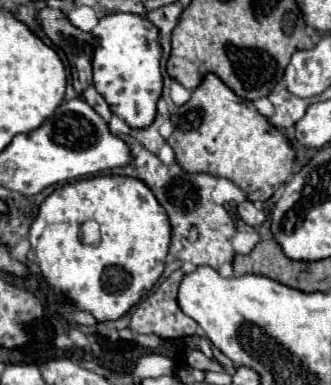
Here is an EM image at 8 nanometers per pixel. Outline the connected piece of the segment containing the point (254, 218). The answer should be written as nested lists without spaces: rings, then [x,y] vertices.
[[[249,200],[237,204],[237,214],[239,214],[241,220],[243,220],[245,224],[249,224],[249,226],[259,226],[259,224],[265,222],[263,210],[257,210],[257,208],[253,206],[253,202],[249,202]]]

